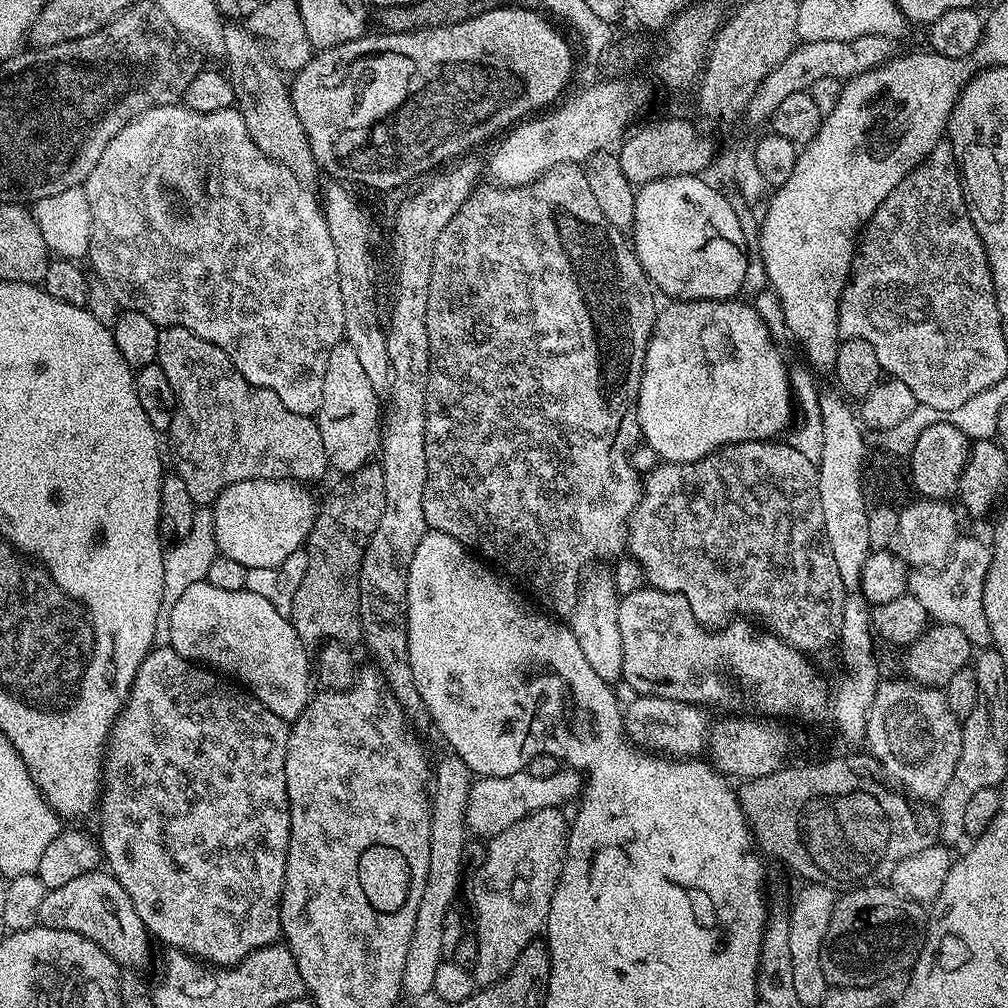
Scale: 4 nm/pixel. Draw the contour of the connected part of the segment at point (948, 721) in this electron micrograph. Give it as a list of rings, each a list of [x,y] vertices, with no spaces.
[[[907,678],[899,679],[885,679],[876,687],[870,714],[866,718],[864,740],[872,751],[873,758],[884,767],[885,774],[893,780],[893,785],[901,784],[905,788],[903,791],[913,801],[935,802],[939,800],[942,790],[946,790],[946,785],[954,775],[954,766],[958,766],[958,754],[962,754],[962,724],[954,714],[950,714],[950,706],[946,706],[946,698],[941,689],[924,688]]]

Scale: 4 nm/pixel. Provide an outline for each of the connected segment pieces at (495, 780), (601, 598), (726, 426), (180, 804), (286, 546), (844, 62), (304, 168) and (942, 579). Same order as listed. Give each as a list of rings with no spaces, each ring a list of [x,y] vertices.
[[[567,766],[550,774],[550,778],[534,778],[534,774],[525,770],[509,776],[482,776],[473,779],[464,815],[469,833],[476,838],[491,838],[538,810],[560,808],[567,800],[575,801],[581,795],[584,781],[581,773]]]
[[[592,571],[583,573],[580,592],[576,595],[576,605],[570,617],[570,627],[574,638],[578,638],[578,650],[582,650],[582,658],[590,662],[590,670],[594,670],[598,678],[616,682],[622,677],[622,636],[618,634],[620,597],[616,595],[616,586],[607,571]]]
[[[740,298],[730,300],[677,300],[668,302],[665,308],[663,305],[657,311],[656,325],[652,331],[650,342],[646,346],[642,380],[636,399],[636,413],[638,414],[643,443],[653,447],[661,461],[670,464],[694,462],[698,458],[717,452],[719,448],[725,448],[727,444],[750,442],[751,440],[770,440],[779,437],[779,432],[785,431],[784,433],[787,433],[789,431],[794,420],[794,393],[792,384],[788,380],[789,365],[784,364],[779,350],[776,349],[777,341],[768,331],[766,322],[762,322],[762,318],[757,314],[755,307],[751,303],[743,304],[742,301],[743,299]]]
[[[156,646],[138,666],[138,674],[124,708],[116,716],[104,753],[102,795],[98,801],[98,839],[103,863],[133,902],[149,933],[172,950],[187,952],[212,966],[240,964],[250,954],[281,939],[280,899],[286,882],[286,854],[290,846],[290,806],[286,794],[286,746],[289,721],[278,718],[256,696],[239,683],[207,666],[182,658],[170,646]]]
[[[243,480],[222,490],[211,505],[217,553],[234,558],[234,562],[242,562],[242,566],[250,569],[278,566],[286,562],[290,554],[301,551],[308,543],[318,507],[317,497],[312,497],[304,488],[307,487],[303,483],[294,480]]]
[[[860,37],[853,41],[806,41],[797,43],[796,47],[782,58],[782,62],[758,86],[754,98],[744,108],[743,119],[748,119],[752,124],[764,125],[771,121],[774,110],[790,94],[798,94],[812,89],[814,82],[821,78],[838,78],[841,82],[853,80],[858,74],[862,74],[871,68],[877,68],[897,55],[897,41],[890,37]]]
[[[228,22],[224,25],[222,63],[225,64],[223,67],[230,86],[233,87],[234,107],[242,114],[246,130],[250,130],[250,138],[254,138],[254,146],[289,168],[300,181],[309,183],[314,170],[317,171],[318,168],[316,159],[310,150],[306,132],[298,122],[298,114],[294,114],[285,73],[273,64],[267,48],[243,24]]]
[[[972,536],[957,537],[950,562],[938,571],[918,571],[911,569],[907,578],[907,593],[917,598],[925,607],[931,621],[938,624],[957,626],[973,647],[986,648],[991,645],[992,635],[986,622],[986,614],[982,606],[982,594],[986,574],[992,561],[991,547]]]

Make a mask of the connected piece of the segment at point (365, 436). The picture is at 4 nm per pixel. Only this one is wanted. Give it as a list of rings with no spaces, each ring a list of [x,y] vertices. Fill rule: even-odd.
[[[341,342],[330,350],[330,358],[326,358],[326,375],[322,381],[322,406],[318,406],[315,414],[318,434],[322,434],[322,446],[328,451],[328,462],[340,474],[356,472],[363,464],[369,463],[380,451],[380,437],[382,435],[382,403],[381,397],[370,386],[370,378],[362,371],[358,353],[354,346]]]

